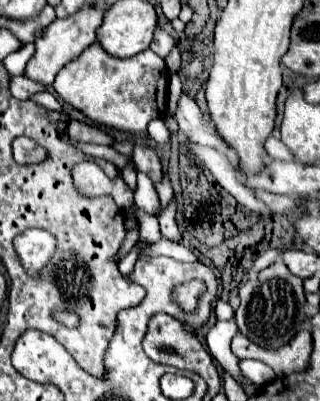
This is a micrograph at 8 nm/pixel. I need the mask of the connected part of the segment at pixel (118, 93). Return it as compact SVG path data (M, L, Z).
M93 42L75 60L59 70L53 88L61 100L73 104L95 124L147 138L147 124L165 116L167 82L167 66L153 50L121 60L107 54L99 42Z

